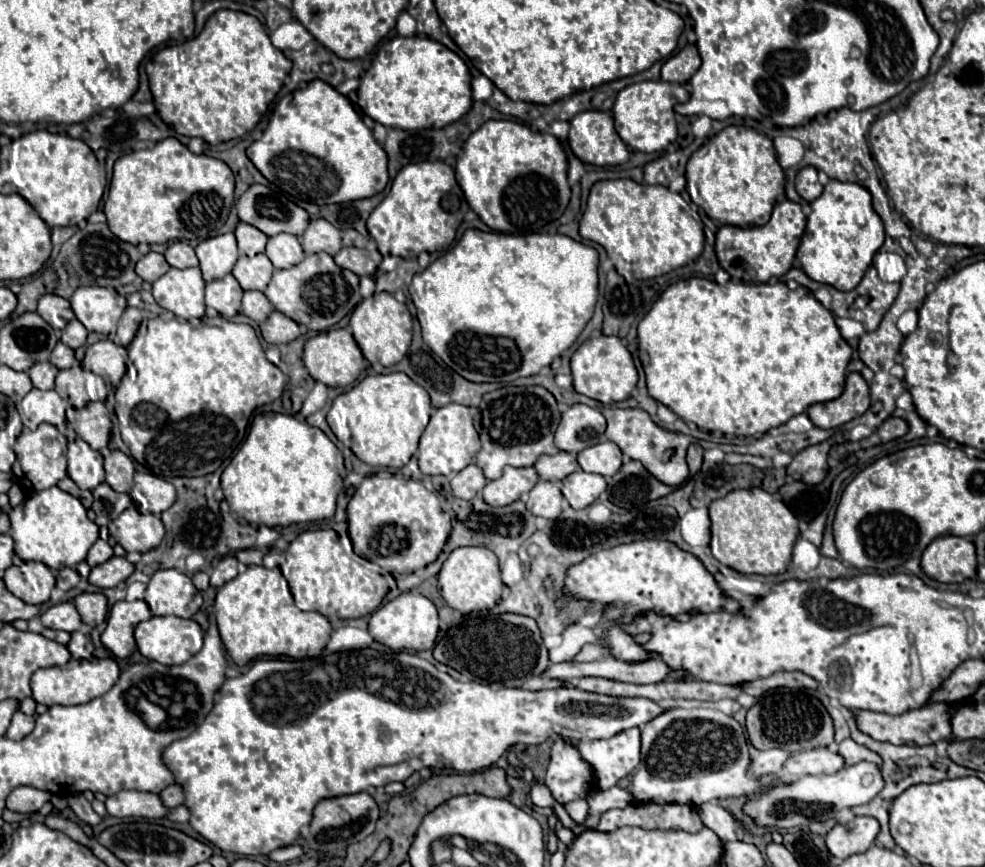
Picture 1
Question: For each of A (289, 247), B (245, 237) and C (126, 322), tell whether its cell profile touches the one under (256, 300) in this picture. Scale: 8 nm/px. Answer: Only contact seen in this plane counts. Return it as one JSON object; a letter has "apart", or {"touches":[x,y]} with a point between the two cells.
{"A":"apart","B":"apart","C":"apart"}

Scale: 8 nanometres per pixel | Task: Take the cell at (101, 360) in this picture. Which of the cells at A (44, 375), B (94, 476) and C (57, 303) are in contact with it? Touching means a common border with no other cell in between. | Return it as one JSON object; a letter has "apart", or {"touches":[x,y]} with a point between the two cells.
{"A":"apart","B":"apart","C":"apart"}

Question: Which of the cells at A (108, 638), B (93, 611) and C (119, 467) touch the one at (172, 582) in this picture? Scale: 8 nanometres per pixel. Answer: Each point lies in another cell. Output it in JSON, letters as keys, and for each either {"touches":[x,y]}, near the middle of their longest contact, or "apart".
{"A":{"touches":[148,606]},"B":"apart","C":"apart"}

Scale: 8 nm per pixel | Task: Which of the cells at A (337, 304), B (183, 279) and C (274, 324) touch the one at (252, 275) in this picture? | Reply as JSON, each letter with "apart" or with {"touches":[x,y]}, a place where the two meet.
{"A":{"touches":[269,281]},"B":"apart","C":"apart"}

